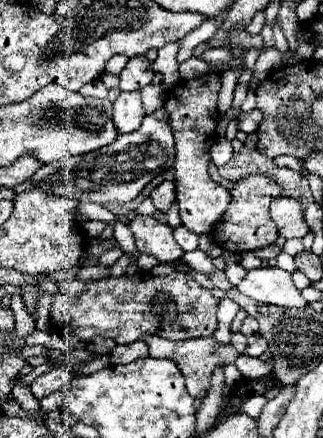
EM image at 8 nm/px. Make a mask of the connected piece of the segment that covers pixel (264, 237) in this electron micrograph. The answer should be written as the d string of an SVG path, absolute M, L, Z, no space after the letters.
M249 175L235 181L229 193L231 193L231 203L211 231L213 245L219 245L229 253L245 253L245 251L255 251L259 247L273 245L279 233L277 233L277 225L269 217L269 205L275 197L283 195L281 185L269 179L267 175Z

